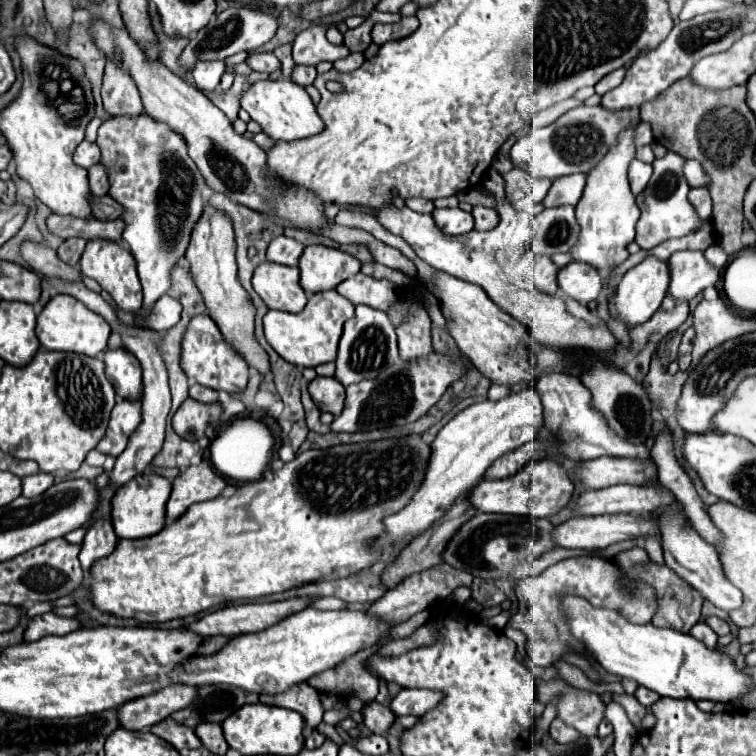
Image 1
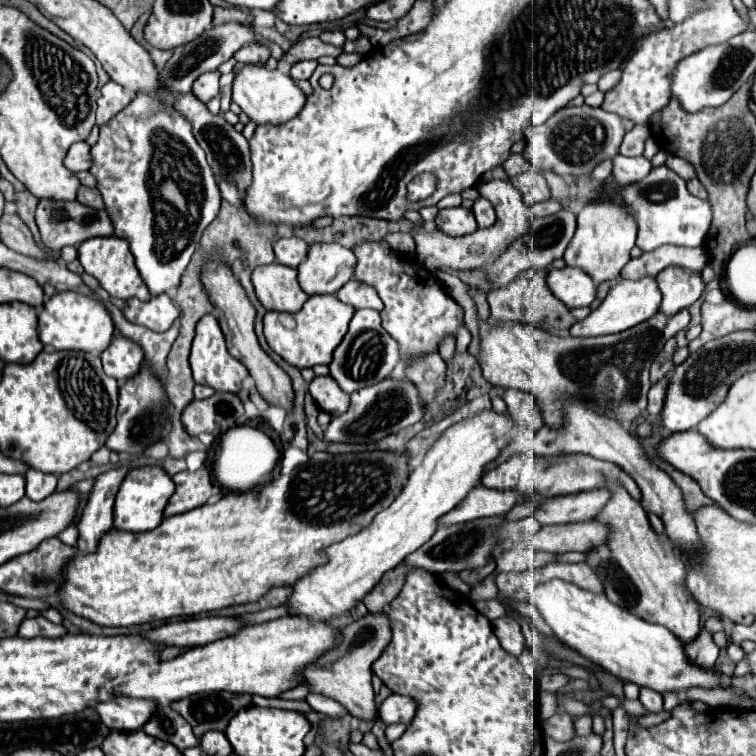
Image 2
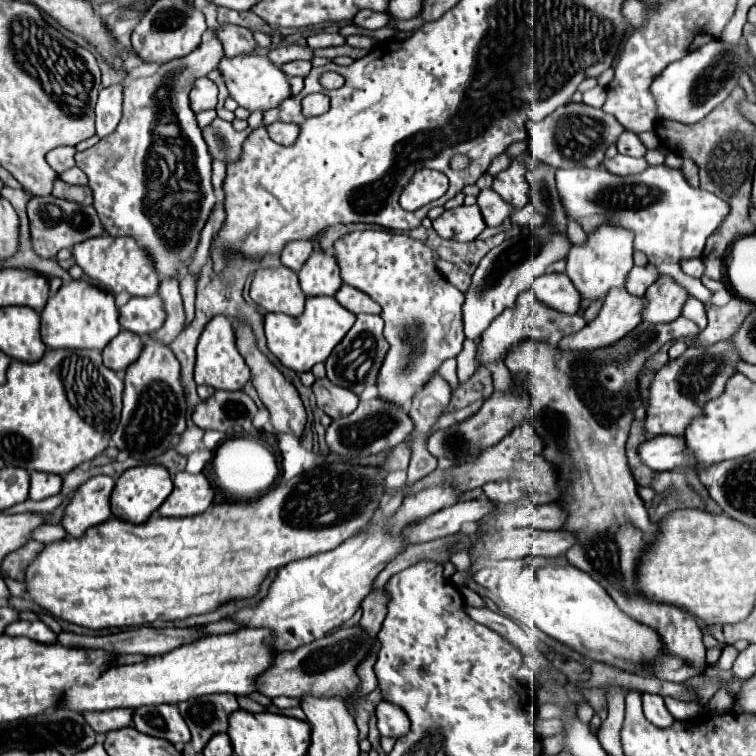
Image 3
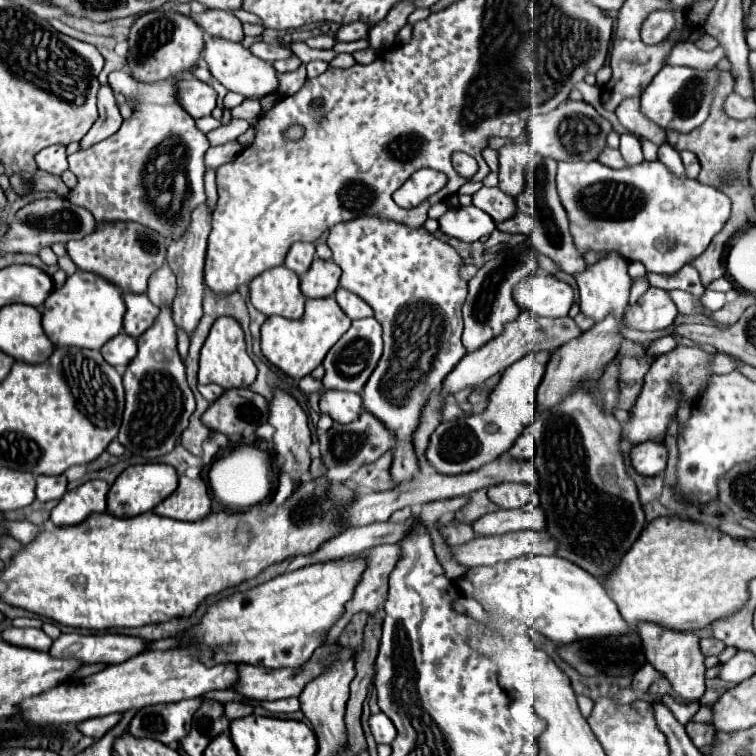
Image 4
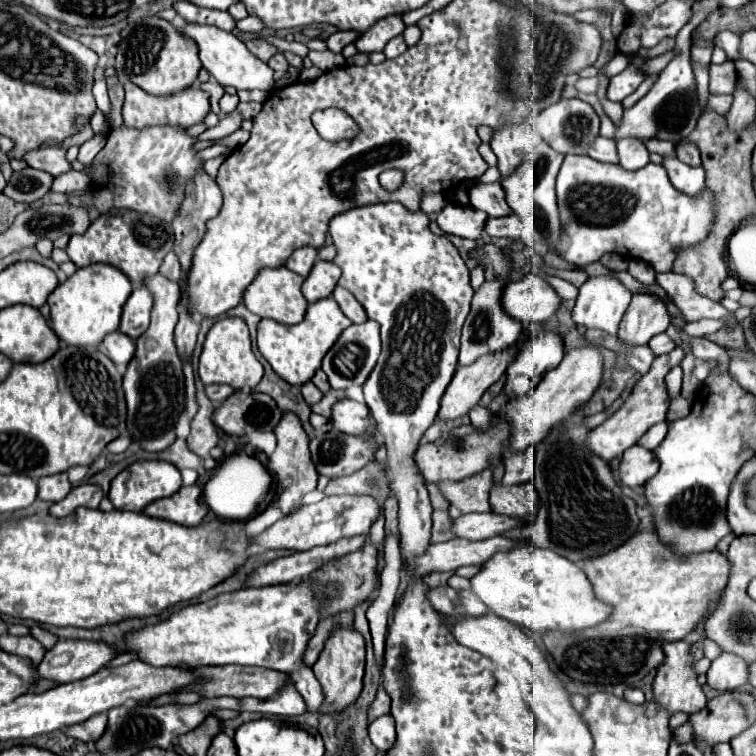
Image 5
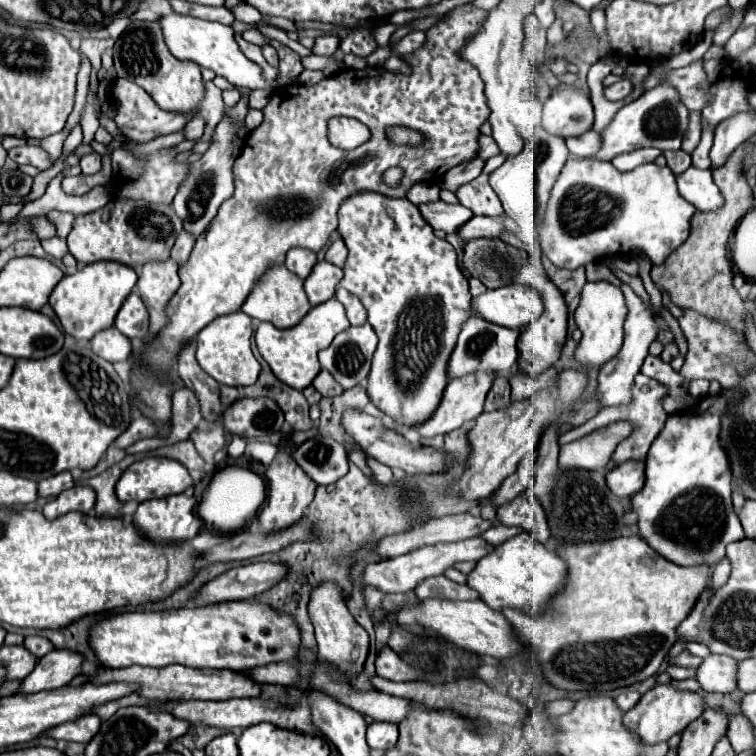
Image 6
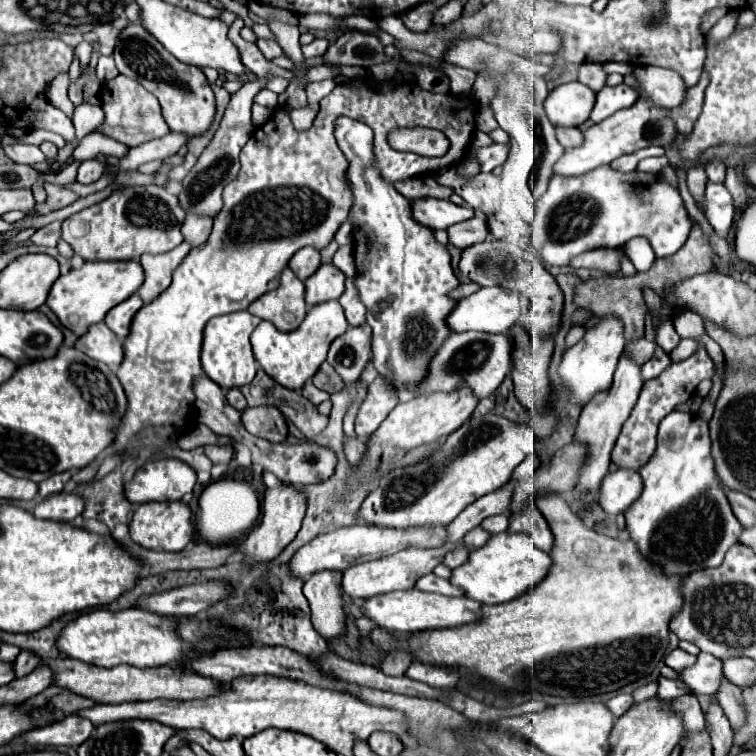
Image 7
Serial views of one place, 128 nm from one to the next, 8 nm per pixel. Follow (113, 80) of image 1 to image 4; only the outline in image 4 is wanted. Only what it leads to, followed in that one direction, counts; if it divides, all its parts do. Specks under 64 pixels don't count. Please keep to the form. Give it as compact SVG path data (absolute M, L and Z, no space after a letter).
M108 84L100 86L98 90L98 112L100 112L100 118L94 122L90 132L80 140L80 150L102 142L106 136L114 134L122 124L122 116L118 112L116 100L112 96L112 88Z

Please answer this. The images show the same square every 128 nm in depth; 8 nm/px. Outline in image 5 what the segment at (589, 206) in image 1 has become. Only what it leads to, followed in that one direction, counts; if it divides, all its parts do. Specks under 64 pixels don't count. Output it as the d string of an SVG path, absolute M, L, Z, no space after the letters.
M610 276L588 278L578 292L572 320L580 326L616 336L618 324L630 304L632 292Z

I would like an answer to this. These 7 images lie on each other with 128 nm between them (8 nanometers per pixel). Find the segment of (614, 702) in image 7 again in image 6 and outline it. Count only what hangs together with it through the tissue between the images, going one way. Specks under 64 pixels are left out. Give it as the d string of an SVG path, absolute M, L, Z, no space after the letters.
M628 692L628 694L620 694L620 696L616 698L616 704L618 704L618 708L620 708L622 712L628 712L630 708L636 706L638 700L640 700L640 694L638 694L638 692Z

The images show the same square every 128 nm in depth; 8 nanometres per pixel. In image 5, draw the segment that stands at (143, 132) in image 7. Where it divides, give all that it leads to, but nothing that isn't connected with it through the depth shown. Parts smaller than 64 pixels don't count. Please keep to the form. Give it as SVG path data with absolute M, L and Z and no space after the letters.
M132 82L124 84L126 90L126 100L124 100L124 124L128 128L148 128L148 126L192 126L204 120L204 116L210 112L210 102L208 102L208 94L198 90L198 88L188 88L184 92L178 92L174 96L148 96L148 92L144 92L142 88L138 88Z

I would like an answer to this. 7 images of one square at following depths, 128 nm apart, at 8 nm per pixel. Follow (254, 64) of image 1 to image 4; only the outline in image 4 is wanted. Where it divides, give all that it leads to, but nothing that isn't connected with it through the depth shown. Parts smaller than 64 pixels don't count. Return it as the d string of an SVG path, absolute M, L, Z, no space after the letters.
M204 10L200 14L190 14L190 18L204 30L208 36L220 36L232 42L240 42L244 38L242 22L224 10Z

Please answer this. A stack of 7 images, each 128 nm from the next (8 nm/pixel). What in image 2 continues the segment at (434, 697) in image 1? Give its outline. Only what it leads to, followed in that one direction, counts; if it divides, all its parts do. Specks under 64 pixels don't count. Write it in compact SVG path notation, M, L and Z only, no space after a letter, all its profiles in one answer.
M390 694L382 706L380 706L380 720L390 726L390 724L410 724L416 712L416 704L412 698L408 696L400 696L400 694Z

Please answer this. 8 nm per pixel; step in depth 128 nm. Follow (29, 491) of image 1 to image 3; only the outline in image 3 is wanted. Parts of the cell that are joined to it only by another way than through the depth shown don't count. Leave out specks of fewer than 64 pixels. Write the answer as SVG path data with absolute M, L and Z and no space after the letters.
M46 472L30 474L30 500L44 500L56 496L60 494L60 490L62 490L62 476Z

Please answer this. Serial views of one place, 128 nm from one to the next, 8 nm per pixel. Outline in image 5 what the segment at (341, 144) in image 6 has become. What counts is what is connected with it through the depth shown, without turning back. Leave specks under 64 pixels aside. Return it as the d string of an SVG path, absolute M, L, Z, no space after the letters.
M328 108L328 110L322 110L322 112L314 112L312 122L314 122L318 134L324 140L330 140L330 142L352 140L360 134L358 124L354 124L354 120L342 110Z

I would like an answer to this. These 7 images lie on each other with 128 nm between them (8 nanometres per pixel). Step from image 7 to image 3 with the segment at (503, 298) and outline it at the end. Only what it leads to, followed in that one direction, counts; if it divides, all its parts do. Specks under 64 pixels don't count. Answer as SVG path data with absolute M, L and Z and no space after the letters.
M544 274L532 282L530 290L544 306L562 314L576 314L580 308L582 298L566 274Z

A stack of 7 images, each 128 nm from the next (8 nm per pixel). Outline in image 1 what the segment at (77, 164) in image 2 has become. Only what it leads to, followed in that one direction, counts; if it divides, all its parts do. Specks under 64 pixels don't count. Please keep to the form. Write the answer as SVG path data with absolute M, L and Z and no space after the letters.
M88 140L78 144L78 148L74 152L74 164L82 166L82 168L90 168L98 162L100 162L100 148L96 144L92 144Z

